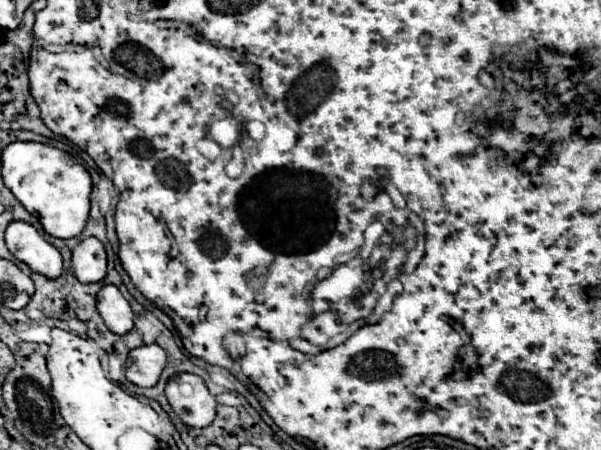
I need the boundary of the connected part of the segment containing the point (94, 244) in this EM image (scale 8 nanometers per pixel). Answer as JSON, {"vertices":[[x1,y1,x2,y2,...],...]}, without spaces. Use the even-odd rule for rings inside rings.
{"vertices":[[84,238,72,250,72,270,84,284,100,282,106,276,106,250,98,238]]}

